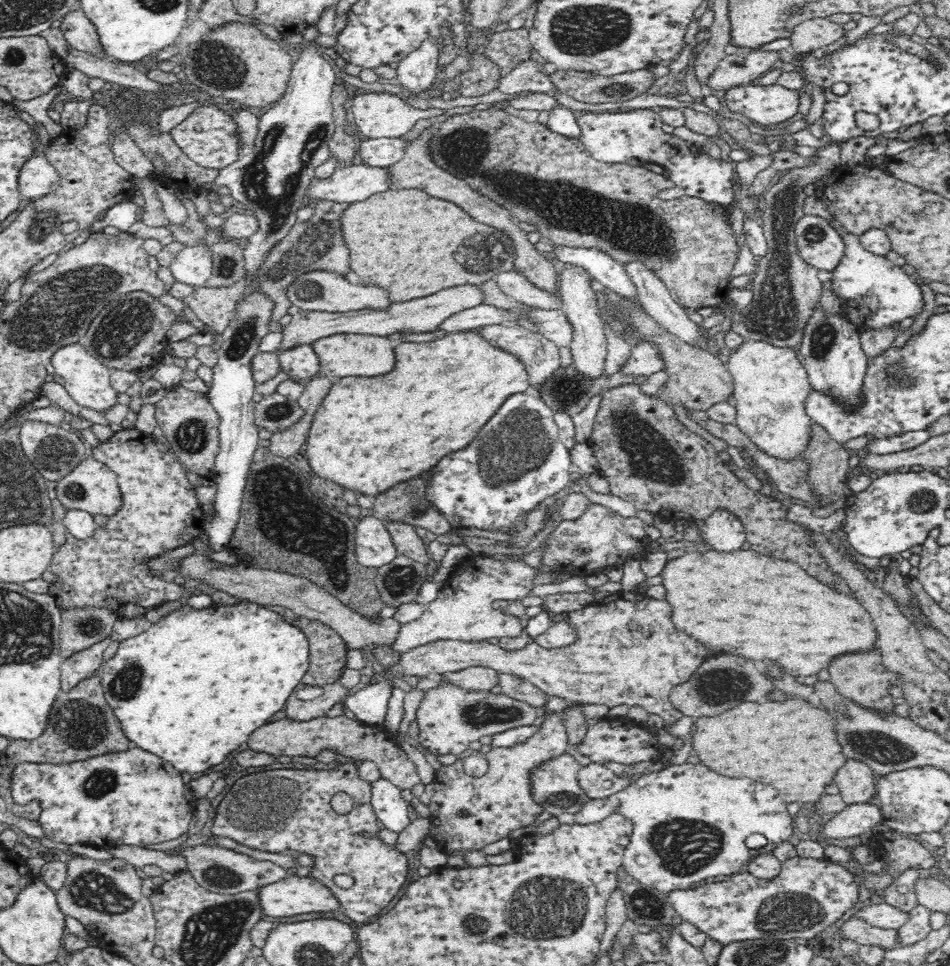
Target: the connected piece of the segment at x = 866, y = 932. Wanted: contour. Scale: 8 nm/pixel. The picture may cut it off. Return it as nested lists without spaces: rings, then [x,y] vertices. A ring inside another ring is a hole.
[[[852,915],[840,926],[840,934],[843,938],[849,938],[859,945],[880,945],[884,950],[891,950],[899,946],[896,933],[897,930],[886,930],[874,926],[858,915]]]

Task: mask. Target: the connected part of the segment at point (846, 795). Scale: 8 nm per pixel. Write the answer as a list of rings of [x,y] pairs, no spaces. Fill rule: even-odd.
[[[848,760],[834,781],[847,805],[864,804],[874,800],[876,773],[864,762]]]

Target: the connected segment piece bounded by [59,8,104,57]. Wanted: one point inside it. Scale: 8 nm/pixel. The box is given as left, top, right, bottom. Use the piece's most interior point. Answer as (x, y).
(76, 27)

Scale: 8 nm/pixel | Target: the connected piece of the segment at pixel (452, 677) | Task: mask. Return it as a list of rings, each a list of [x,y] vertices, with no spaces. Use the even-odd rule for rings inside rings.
[[[469,666],[458,672],[448,672],[439,675],[439,679],[448,680],[450,684],[456,684],[465,690],[488,690],[500,682],[497,670],[487,666]]]

